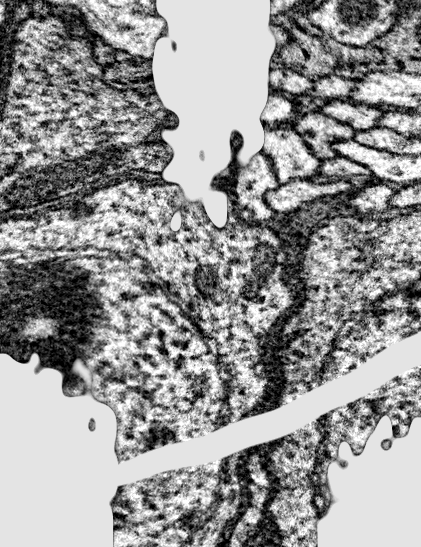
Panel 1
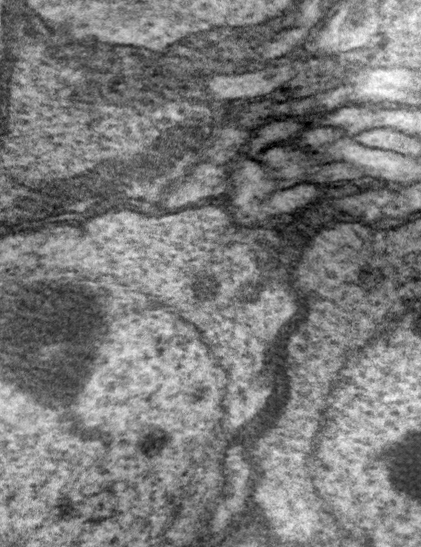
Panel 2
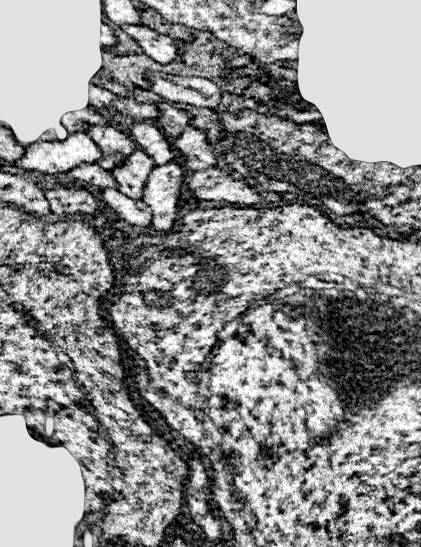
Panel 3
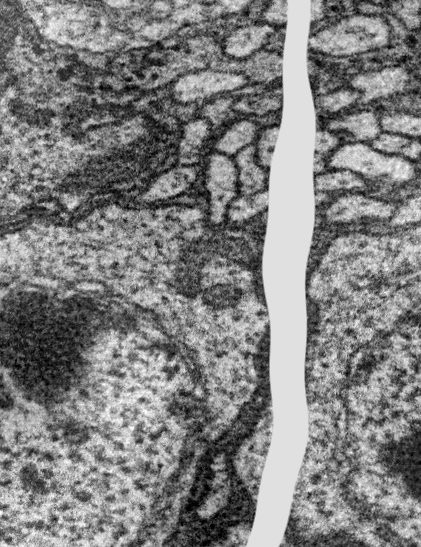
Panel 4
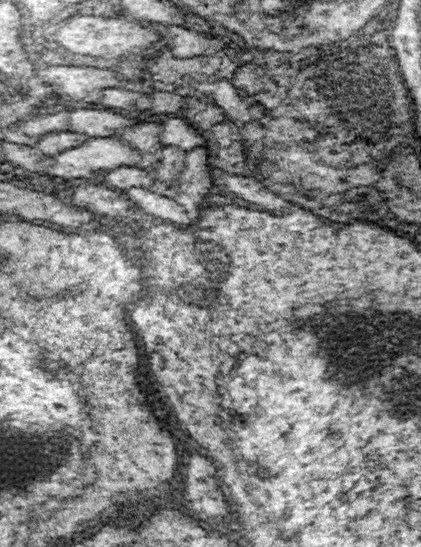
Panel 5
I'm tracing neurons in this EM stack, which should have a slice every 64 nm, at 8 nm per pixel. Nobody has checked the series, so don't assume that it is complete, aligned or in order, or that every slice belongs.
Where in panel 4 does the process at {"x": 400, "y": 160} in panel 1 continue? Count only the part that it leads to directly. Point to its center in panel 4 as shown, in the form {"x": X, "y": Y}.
{"x": 363, "y": 159}

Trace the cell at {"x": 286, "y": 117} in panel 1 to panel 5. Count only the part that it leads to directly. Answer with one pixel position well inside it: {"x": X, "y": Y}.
{"x": 176, "y": 133}

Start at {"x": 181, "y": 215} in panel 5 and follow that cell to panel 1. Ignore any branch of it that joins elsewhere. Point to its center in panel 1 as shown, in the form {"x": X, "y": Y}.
{"x": 296, "y": 193}

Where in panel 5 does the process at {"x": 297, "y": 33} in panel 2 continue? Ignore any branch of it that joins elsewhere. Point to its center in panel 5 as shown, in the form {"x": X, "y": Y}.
{"x": 186, "y": 42}

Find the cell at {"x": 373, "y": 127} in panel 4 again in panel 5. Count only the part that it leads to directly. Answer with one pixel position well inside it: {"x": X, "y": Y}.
{"x": 98, "y": 122}

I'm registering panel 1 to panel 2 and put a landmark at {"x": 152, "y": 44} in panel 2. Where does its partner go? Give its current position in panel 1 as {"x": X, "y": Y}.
{"x": 144, "y": 52}

